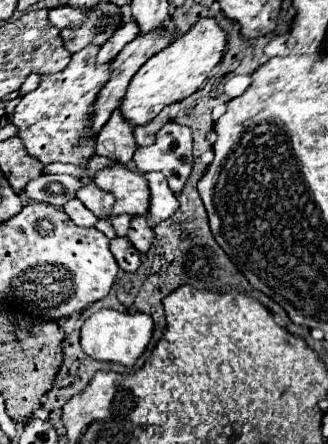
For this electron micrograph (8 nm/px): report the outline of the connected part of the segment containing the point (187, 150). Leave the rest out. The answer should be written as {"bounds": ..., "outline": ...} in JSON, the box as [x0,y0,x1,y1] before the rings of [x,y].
{"bounds":[133,123,193,193],"outline":[[[165,123],[151,147],[137,147],[133,163],[137,171],[159,171],[167,177],[173,193],[179,193],[193,169],[193,137],[191,129],[181,123]]]}

